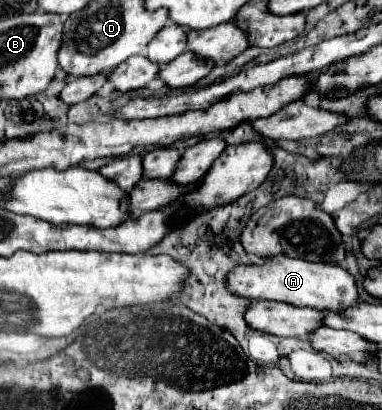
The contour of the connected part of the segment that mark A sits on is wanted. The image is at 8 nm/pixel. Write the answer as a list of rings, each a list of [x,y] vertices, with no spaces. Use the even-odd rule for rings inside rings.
[[[272,256],[272,260],[264,260],[262,264],[236,266],[232,268],[232,276],[228,276],[228,284],[232,284],[232,292],[236,292],[236,296],[248,296],[248,300],[278,300],[316,310],[340,312],[358,302],[354,276],[350,276],[344,268],[286,256]]]

